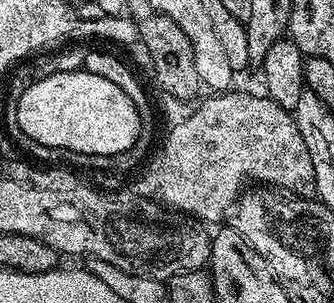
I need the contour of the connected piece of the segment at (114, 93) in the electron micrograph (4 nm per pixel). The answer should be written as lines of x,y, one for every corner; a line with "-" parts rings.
81,69
46,76
26,88
17,104
17,120
23,137
40,146
49,146
52,150
69,150
69,155
72,156
114,156
127,154
133,149
131,146
140,138
142,116
138,108
134,108
134,100
130,100
130,96
126,96
126,92
118,88
118,84
110,84
106,76
98,76

